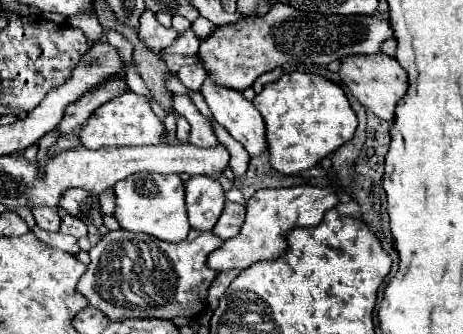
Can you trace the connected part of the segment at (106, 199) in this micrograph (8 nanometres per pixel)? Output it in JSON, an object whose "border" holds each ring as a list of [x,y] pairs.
{"border":[[[105,190],[105,192],[101,192],[101,196],[99,196],[99,202],[101,202],[101,210],[103,210],[103,214],[113,214],[113,210],[115,210],[115,196],[113,196],[113,190]]]}

